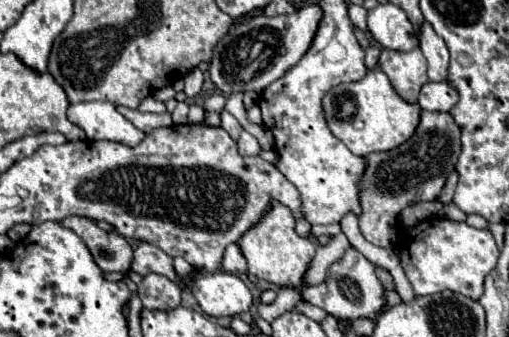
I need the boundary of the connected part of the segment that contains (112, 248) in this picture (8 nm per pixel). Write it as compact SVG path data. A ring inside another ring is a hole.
M67 217L61 223L69 229L73 229L83 239L83 243L91 251L95 263L103 271L123 271L123 273L127 273L131 269L133 249L123 235L119 235L115 231L113 233L103 231L89 217Z

